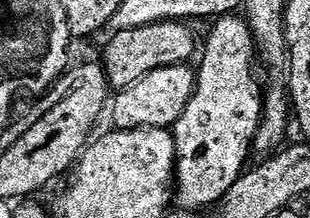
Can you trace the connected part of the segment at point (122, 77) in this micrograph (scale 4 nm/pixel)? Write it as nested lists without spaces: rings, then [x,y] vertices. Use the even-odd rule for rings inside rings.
[[[180,20],[155,22],[142,28],[130,28],[130,32],[118,32],[111,35],[104,46],[102,65],[109,87],[119,92],[130,88],[142,76],[154,72],[158,68],[170,68],[191,63],[198,54],[198,42],[192,35],[191,25]],[[192,58],[192,59],[191,59]]]

